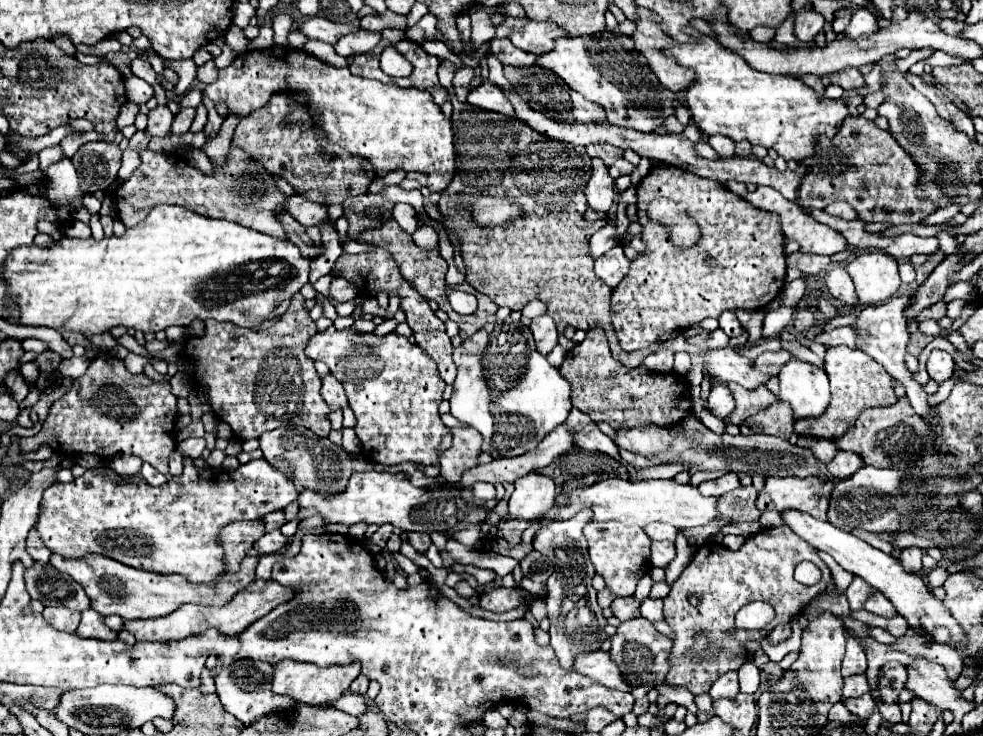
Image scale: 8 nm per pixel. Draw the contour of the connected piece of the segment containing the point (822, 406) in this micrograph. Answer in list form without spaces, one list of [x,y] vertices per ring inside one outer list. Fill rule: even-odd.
[[[790,360],[782,366],[778,400],[792,406],[794,418],[818,418],[830,404],[828,376],[822,368],[816,368],[802,360]]]

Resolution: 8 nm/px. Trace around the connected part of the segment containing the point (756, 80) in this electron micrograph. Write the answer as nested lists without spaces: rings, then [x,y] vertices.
[[[686,26],[684,32],[694,38],[694,42],[672,42],[666,48],[662,48],[662,54],[666,58],[676,60],[682,68],[688,68],[696,74],[694,82],[684,90],[686,94],[686,106],[692,114],[694,124],[700,128],[702,134],[724,134],[732,138],[734,142],[748,140],[752,146],[760,144],[764,148],[774,148],[784,160],[804,160],[810,154],[814,154],[814,140],[818,134],[834,136],[842,124],[842,120],[848,116],[844,98],[830,100],[830,98],[818,98],[812,88],[808,88],[802,80],[790,78],[790,76],[774,76],[764,74],[748,66],[748,62],[738,56],[736,52],[720,46],[710,36],[702,36],[692,26]]]

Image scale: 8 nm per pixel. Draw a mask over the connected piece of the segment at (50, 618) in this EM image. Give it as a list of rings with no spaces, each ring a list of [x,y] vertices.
[[[64,606],[58,608],[44,608],[44,618],[50,626],[54,626],[56,630],[64,630],[64,632],[74,632],[76,626],[80,624],[80,612],[72,612]]]

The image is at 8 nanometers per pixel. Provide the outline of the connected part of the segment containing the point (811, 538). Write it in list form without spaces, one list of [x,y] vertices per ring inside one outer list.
[[[784,510],[784,512],[780,512],[780,516],[782,516],[782,522],[792,532],[796,532],[802,540],[806,540],[808,544],[812,544],[814,548],[818,548],[822,552],[828,552],[846,572],[852,572],[856,576],[862,576],[868,584],[872,584],[874,588],[878,588],[894,604],[896,612],[902,614],[906,618],[906,622],[916,632],[928,634],[928,636],[932,636],[934,642],[940,642],[940,644],[962,644],[966,640],[964,638],[964,632],[950,618],[950,614],[942,606],[942,602],[936,600],[930,594],[930,588],[926,586],[926,582],[918,574],[904,572],[904,568],[900,566],[900,562],[894,556],[884,554],[884,552],[872,548],[870,544],[866,544],[864,540],[856,538],[854,534],[844,532],[844,530],[832,526],[830,522],[816,520],[810,514],[804,514],[800,510]]]

